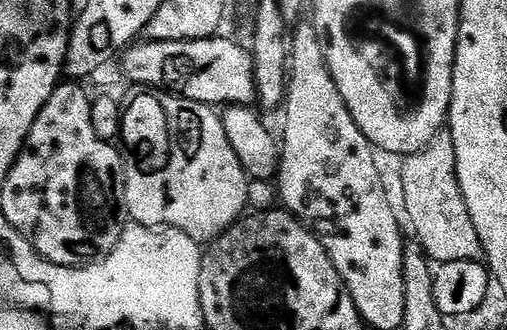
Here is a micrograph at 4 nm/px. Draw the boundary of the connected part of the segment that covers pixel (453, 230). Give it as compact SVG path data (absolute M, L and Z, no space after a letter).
M441 135L420 153L403 158L400 185L404 188L404 209L416 232L415 240L433 262L456 260L480 261L484 248L474 231L474 223L466 217L466 199L456 178L456 156L451 136Z

